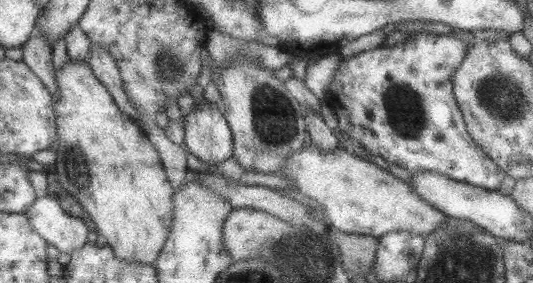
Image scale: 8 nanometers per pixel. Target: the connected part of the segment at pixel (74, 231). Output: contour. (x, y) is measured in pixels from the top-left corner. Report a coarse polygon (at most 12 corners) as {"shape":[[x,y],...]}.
{"shape":[[41,194],[26,213],[61,253],[88,243],[88,225]]}

